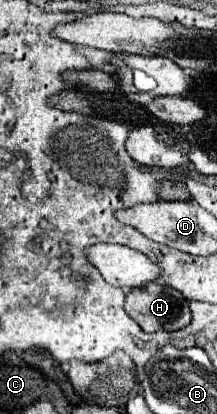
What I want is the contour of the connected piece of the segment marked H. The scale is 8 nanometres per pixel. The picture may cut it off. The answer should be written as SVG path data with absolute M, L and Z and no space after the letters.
M152 281L146 289L132 289L126 295L126 311L146 331L178 331L192 321L188 301L164 281Z

